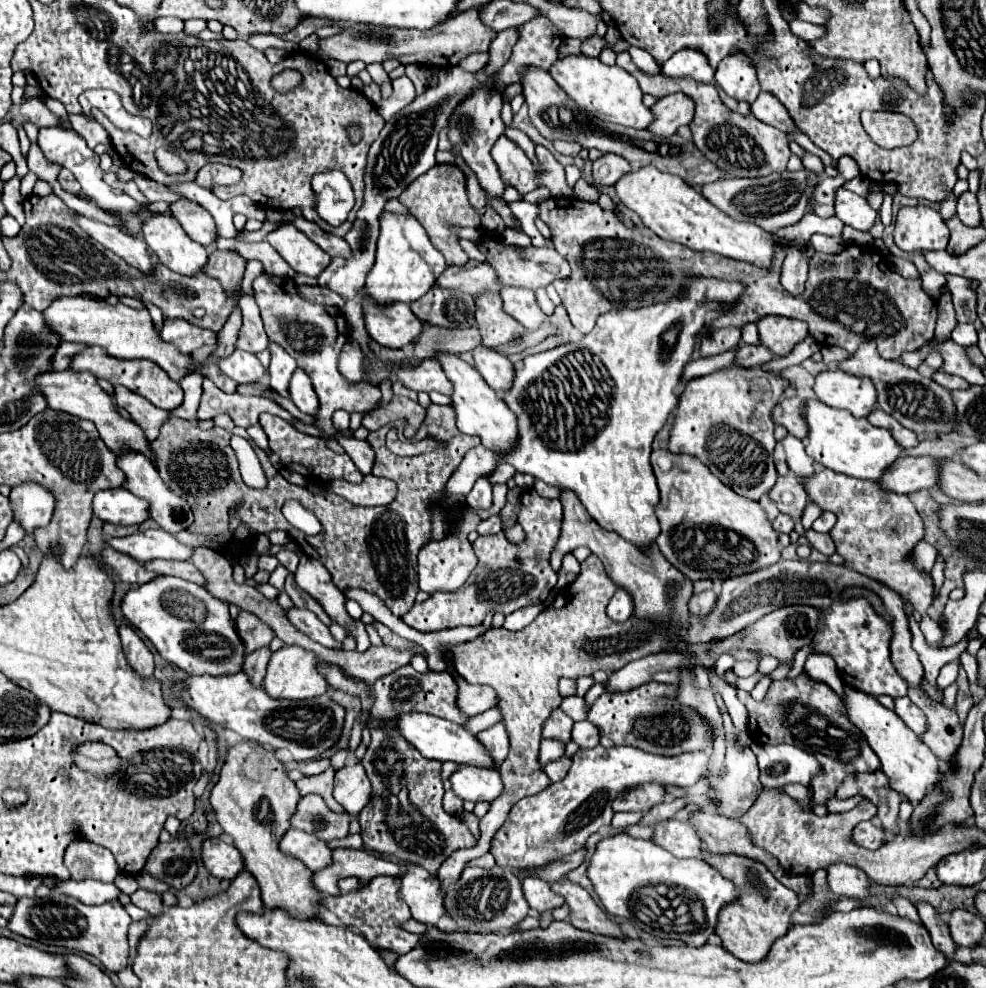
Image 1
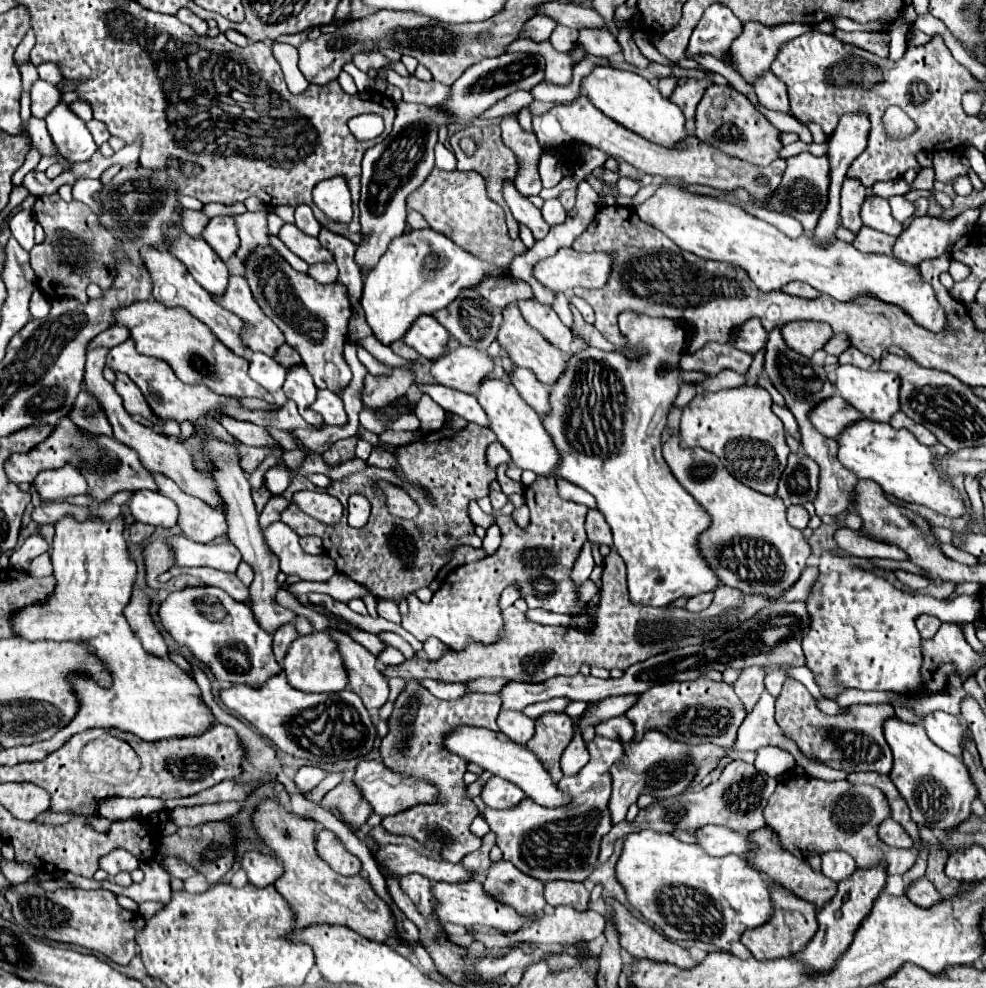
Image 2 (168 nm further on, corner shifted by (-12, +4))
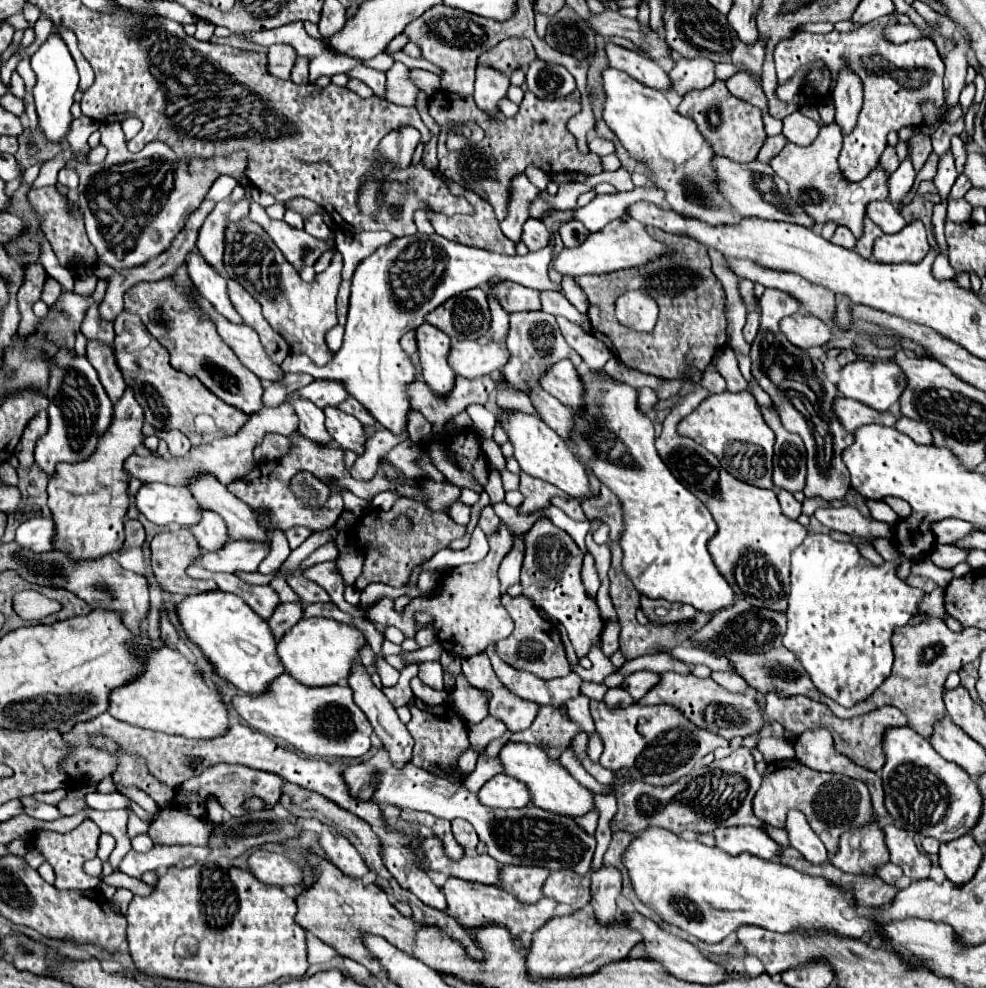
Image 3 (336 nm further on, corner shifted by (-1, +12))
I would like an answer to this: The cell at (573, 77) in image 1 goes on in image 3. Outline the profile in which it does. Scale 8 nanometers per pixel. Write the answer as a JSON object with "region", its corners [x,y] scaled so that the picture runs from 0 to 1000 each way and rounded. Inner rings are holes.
{"region":[[[616,68],[610,74],[610,80],[614,92],[612,120],[616,129],[626,137],[638,157],[646,163],[652,163],[656,173],[662,175],[660,181],[676,195],[674,201],[678,210],[691,218],[707,220],[719,228],[745,226],[747,218],[743,218],[741,207],[723,189],[723,151],[707,133],[703,120],[681,110],[672,92],[662,92],[660,88],[646,84],[646,80],[634,76],[634,72]]]}

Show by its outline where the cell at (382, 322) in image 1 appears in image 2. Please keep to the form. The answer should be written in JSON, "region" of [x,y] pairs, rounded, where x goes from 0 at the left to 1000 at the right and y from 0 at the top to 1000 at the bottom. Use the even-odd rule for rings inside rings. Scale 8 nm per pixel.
{"region":[[[428,319],[420,329],[414,339],[410,339],[410,347],[420,351],[428,361],[434,365],[444,365],[452,357],[452,349],[458,345],[454,335],[434,319]]]}

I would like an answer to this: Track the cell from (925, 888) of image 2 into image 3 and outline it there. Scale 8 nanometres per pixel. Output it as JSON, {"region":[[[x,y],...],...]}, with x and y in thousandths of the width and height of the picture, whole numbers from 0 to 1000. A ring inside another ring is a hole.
{"region":[[[900,873],[900,876],[891,882],[891,888],[894,888],[898,894],[902,894],[902,896],[908,896],[908,894],[914,890],[914,886],[916,886],[914,878],[910,878],[910,876],[906,876],[906,873]]]}

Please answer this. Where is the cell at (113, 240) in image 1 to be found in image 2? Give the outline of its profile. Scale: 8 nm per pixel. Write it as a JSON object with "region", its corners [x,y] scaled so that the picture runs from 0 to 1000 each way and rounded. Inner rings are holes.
{"region":[[[146,252],[144,254],[144,262],[146,262],[146,268],[150,270],[152,278],[154,278],[154,284],[156,284],[156,297],[154,301],[170,311],[189,311],[189,315],[193,315],[199,323],[203,323],[207,329],[211,329],[217,339],[235,355],[239,357],[241,361],[249,361],[249,355],[252,355],[252,349],[245,345],[245,333],[247,333],[247,325],[243,321],[239,321],[237,317],[233,317],[231,313],[223,311],[215,299],[211,295],[207,295],[199,284],[197,280],[191,276],[191,272],[187,270],[187,266],[183,266],[176,258],[172,256],[162,256],[158,252]]]}

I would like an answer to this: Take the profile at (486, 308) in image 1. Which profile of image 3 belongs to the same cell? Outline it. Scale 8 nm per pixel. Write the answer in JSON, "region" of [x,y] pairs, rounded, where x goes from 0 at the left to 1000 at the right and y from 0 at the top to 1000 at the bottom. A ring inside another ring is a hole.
{"region":[[[569,363],[561,371],[557,371],[557,376],[549,380],[547,390],[561,402],[565,402],[569,408],[581,412],[583,416],[589,412],[591,392],[587,386],[587,378],[577,363]]]}

